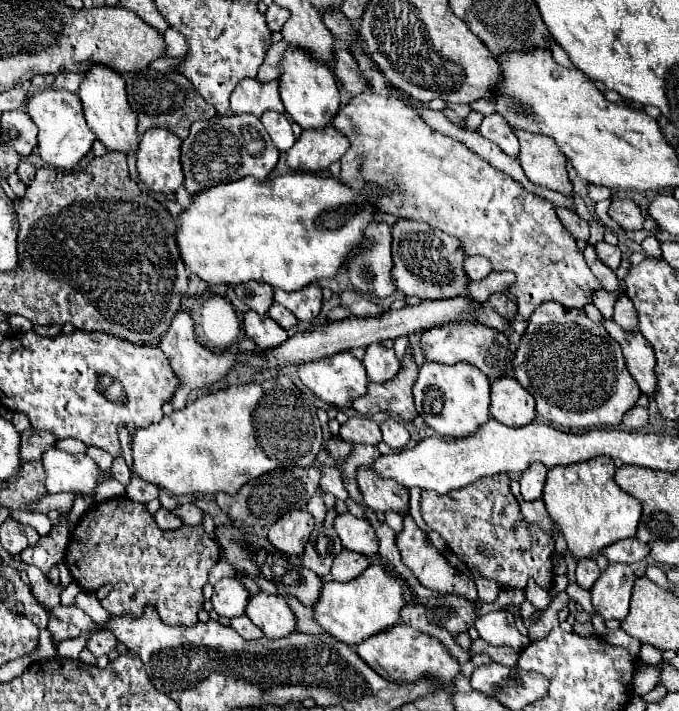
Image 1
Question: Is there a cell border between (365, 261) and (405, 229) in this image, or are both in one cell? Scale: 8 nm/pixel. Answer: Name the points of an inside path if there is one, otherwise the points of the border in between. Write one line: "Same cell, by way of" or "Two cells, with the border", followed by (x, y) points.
Two cells, with the border (391, 227), (393, 238), (391, 245), (391, 255), (393, 258), (392, 278), (394, 286), (397, 288), (397, 291)

